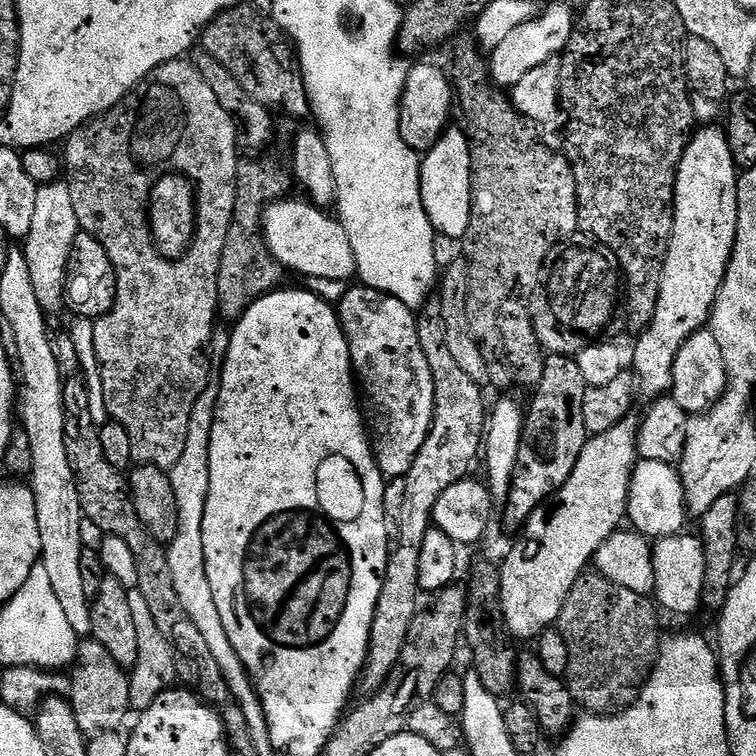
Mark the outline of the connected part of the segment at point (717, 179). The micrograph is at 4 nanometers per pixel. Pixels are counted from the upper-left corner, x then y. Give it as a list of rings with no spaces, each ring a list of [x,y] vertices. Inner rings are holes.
[[[704,126],[689,140],[676,172],[676,209],[672,219],[672,240],[668,243],[668,257],[664,259],[664,277],[660,283],[658,306],[645,332],[639,333],[636,348],[631,349],[634,379],[641,397],[663,396],[672,387],[674,360],[678,350],[694,333],[709,323],[718,290],[724,281],[728,263],[734,250],[738,230],[738,169],[730,154],[728,138],[723,127]]]

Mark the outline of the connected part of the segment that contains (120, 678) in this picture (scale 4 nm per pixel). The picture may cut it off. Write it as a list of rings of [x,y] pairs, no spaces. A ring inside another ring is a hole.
[[[91,638],[79,641],[76,659],[71,665],[72,696],[70,703],[74,718],[85,734],[115,733],[132,708],[129,673],[110,658],[102,642]]]

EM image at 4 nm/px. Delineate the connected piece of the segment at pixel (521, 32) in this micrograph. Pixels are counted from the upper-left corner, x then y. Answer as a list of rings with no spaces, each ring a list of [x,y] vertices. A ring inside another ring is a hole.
[[[552,4],[548,9],[532,17],[490,52],[490,80],[493,85],[511,90],[534,66],[547,59],[560,56],[570,42],[574,27],[574,12],[564,4]]]

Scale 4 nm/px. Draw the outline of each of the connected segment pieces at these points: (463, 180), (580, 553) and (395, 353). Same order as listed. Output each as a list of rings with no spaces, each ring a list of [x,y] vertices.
[[[460,126],[449,127],[429,152],[423,153],[420,162],[420,189],[422,206],[432,223],[432,229],[441,237],[449,236],[456,242],[463,241],[470,226],[472,209],[472,163],[468,149],[468,137]]]
[[[629,414],[618,426],[610,426],[606,434],[588,439],[582,454],[578,458],[578,466],[574,466],[574,474],[566,478],[566,486],[552,497],[547,504],[538,506],[519,533],[516,545],[508,552],[500,569],[500,601],[502,614],[509,632],[517,641],[535,641],[540,633],[549,631],[559,621],[562,606],[566,602],[566,594],[585,575],[584,568],[593,563],[596,552],[625,523],[628,515],[628,491],[632,481],[632,472],[638,463],[636,454],[636,435],[640,429],[640,420]]]
[[[355,287],[338,303],[340,325],[350,350],[352,371],[362,389],[372,456],[385,478],[399,480],[408,475],[418,450],[422,450],[422,442],[430,434],[434,374],[430,374],[430,362],[422,354],[422,342],[418,342],[417,313],[382,290]]]

